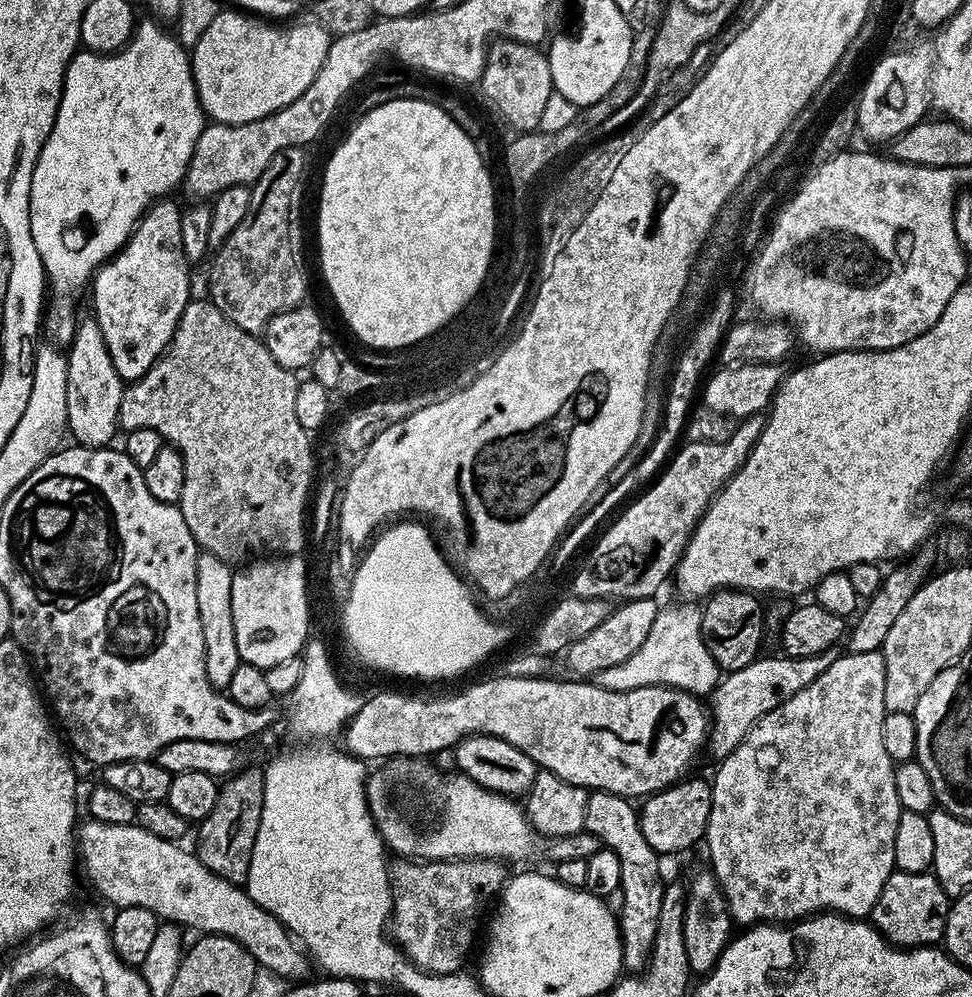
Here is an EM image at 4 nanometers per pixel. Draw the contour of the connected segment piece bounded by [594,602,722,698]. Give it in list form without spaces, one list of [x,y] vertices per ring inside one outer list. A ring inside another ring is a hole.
[[[680,602],[673,608],[661,607],[646,634],[646,642],[636,646],[636,652],[626,658],[626,662],[596,673],[594,680],[606,690],[629,692],[639,688],[649,688],[655,684],[662,688],[680,688],[693,696],[707,697],[716,689],[722,679],[720,668],[714,662],[704,641],[700,618],[702,615],[695,603]]]

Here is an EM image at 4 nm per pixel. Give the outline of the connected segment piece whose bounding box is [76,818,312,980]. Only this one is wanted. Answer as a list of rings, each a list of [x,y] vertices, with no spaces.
[[[87,819],[86,823],[83,822],[79,825],[79,828],[76,832],[76,848],[78,851],[79,859],[82,863],[82,870],[84,870],[92,882],[93,886],[108,900],[110,900],[116,908],[129,908],[130,906],[142,906],[143,909],[148,909],[154,913],[157,919],[167,923],[174,923],[178,926],[186,928],[194,928],[197,933],[205,935],[218,935],[232,937],[235,941],[238,941],[251,956],[256,960],[257,965],[268,971],[282,977],[282,978],[296,978],[295,980],[305,979],[305,976],[309,970],[312,970],[312,962],[309,958],[307,951],[303,948],[303,945],[289,932],[288,928],[285,927],[283,923],[276,916],[270,914],[269,911],[264,910],[253,899],[247,894],[247,891],[240,887],[239,885],[234,885],[226,879],[222,879],[221,876],[214,874],[212,871],[207,870],[199,858],[195,856],[193,851],[184,850],[182,847],[174,844],[172,841],[152,832],[149,832],[148,829],[138,826],[137,823],[130,824],[116,824],[116,823],[104,823],[98,822],[97,820]]]

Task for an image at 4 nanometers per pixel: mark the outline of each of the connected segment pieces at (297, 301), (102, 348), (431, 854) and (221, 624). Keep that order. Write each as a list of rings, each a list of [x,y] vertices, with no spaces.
[[[303,147],[287,148],[278,154],[274,154],[274,158],[270,162],[270,166],[266,166],[266,170],[251,185],[252,197],[250,198],[250,210],[246,214],[246,218],[242,222],[238,222],[238,226],[234,229],[234,234],[230,234],[230,238],[226,238],[226,242],[222,247],[215,249],[212,260],[212,269],[208,272],[208,292],[212,304],[218,306],[218,310],[222,310],[222,314],[226,314],[226,318],[230,322],[234,322],[234,326],[238,326],[242,330],[253,334],[263,333],[268,326],[268,321],[273,320],[280,312],[285,312],[291,308],[299,308],[305,303],[304,295],[308,292],[308,272],[304,269],[304,228],[300,225],[300,203],[304,200],[304,152]]]
[[[81,317],[76,323],[75,334],[67,351],[67,414],[69,435],[74,436],[75,443],[85,448],[100,448],[109,445],[115,432],[119,431],[119,419],[126,384],[114,369],[114,364],[110,359],[109,351],[106,350],[105,338],[102,336],[101,327],[98,326],[95,317]]]
[[[394,756],[379,765],[380,768],[376,773],[369,775],[366,780],[366,791],[368,793],[368,809],[372,815],[372,820],[376,824],[376,828],[380,831],[380,837],[384,839],[385,845],[389,849],[392,848],[400,858],[411,858],[417,862],[427,862],[430,860],[498,860],[501,862],[509,862],[508,860],[524,860],[536,848],[537,833],[533,832],[532,825],[529,824],[528,818],[523,807],[520,808],[515,799],[500,796],[496,792],[486,790],[482,786],[478,786],[478,782],[474,782],[463,774],[455,774],[456,776],[447,776],[444,772],[439,772],[427,759],[419,756]]]
[[[204,552],[196,557],[196,593],[198,594],[198,619],[202,621],[202,642],[206,654],[206,674],[213,688],[227,690],[234,670],[241,658],[238,641],[234,639],[234,610],[230,606],[230,586],[234,575],[233,565]]]

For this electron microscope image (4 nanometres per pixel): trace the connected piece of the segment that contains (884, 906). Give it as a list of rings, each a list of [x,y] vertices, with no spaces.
[[[897,870],[886,878],[886,886],[882,886],[882,894],[872,907],[870,923],[897,948],[936,946],[943,941],[949,907],[950,897],[931,871],[910,874]]]

